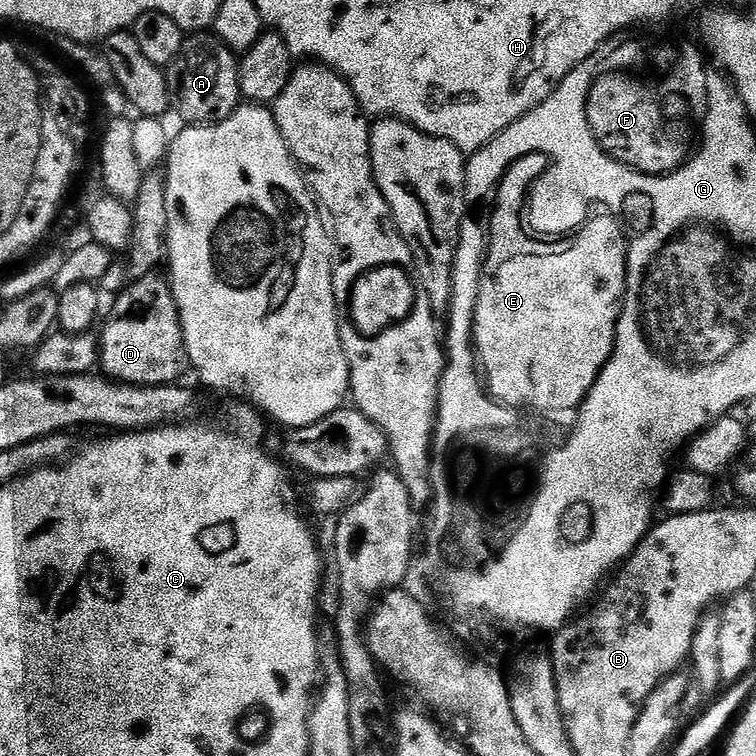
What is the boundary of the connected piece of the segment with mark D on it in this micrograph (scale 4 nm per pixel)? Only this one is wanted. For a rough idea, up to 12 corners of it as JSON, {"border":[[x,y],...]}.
{"border":[[131,281],[98,332],[98,368],[122,384],[179,381],[172,286]]}

